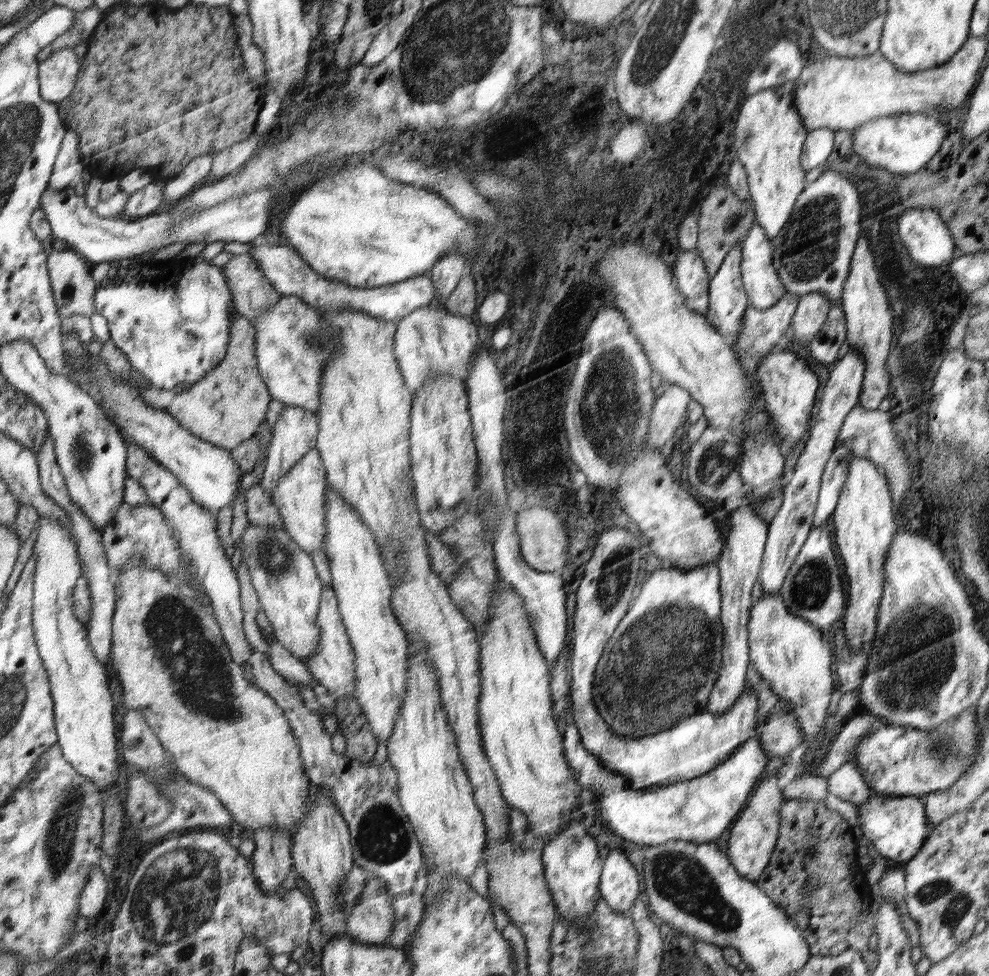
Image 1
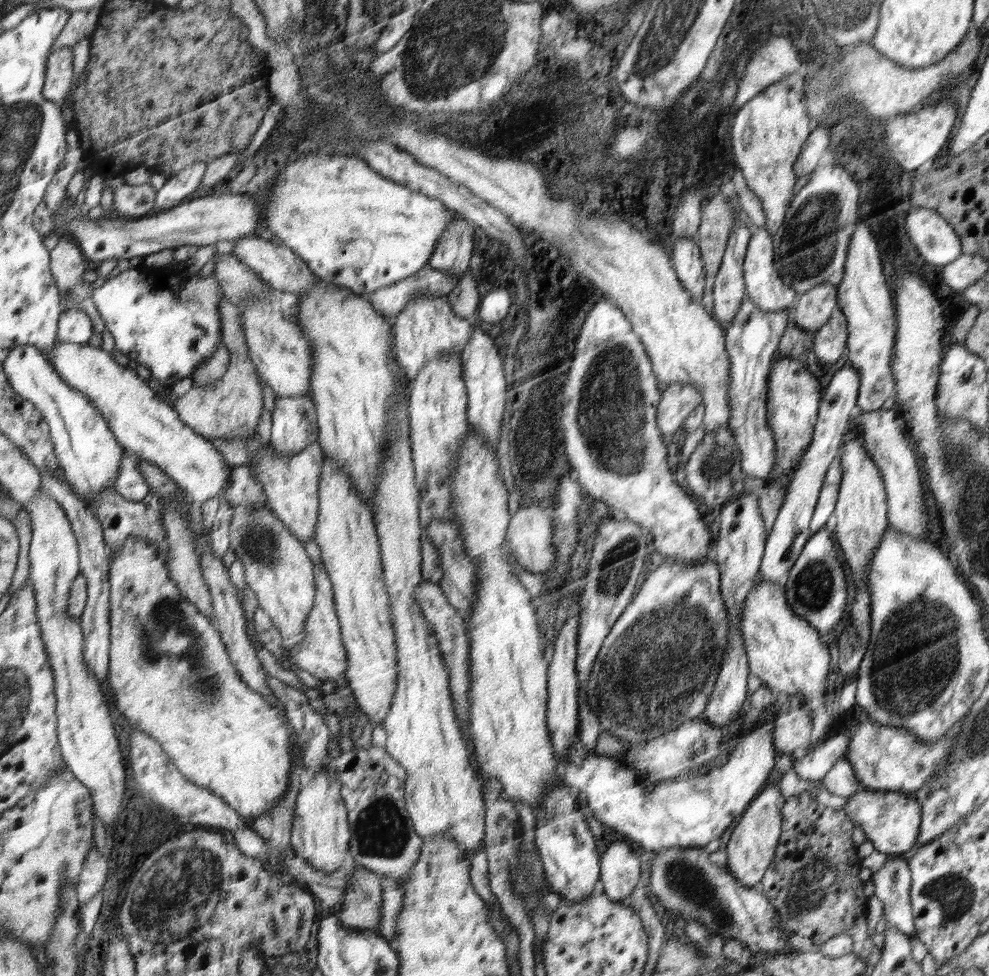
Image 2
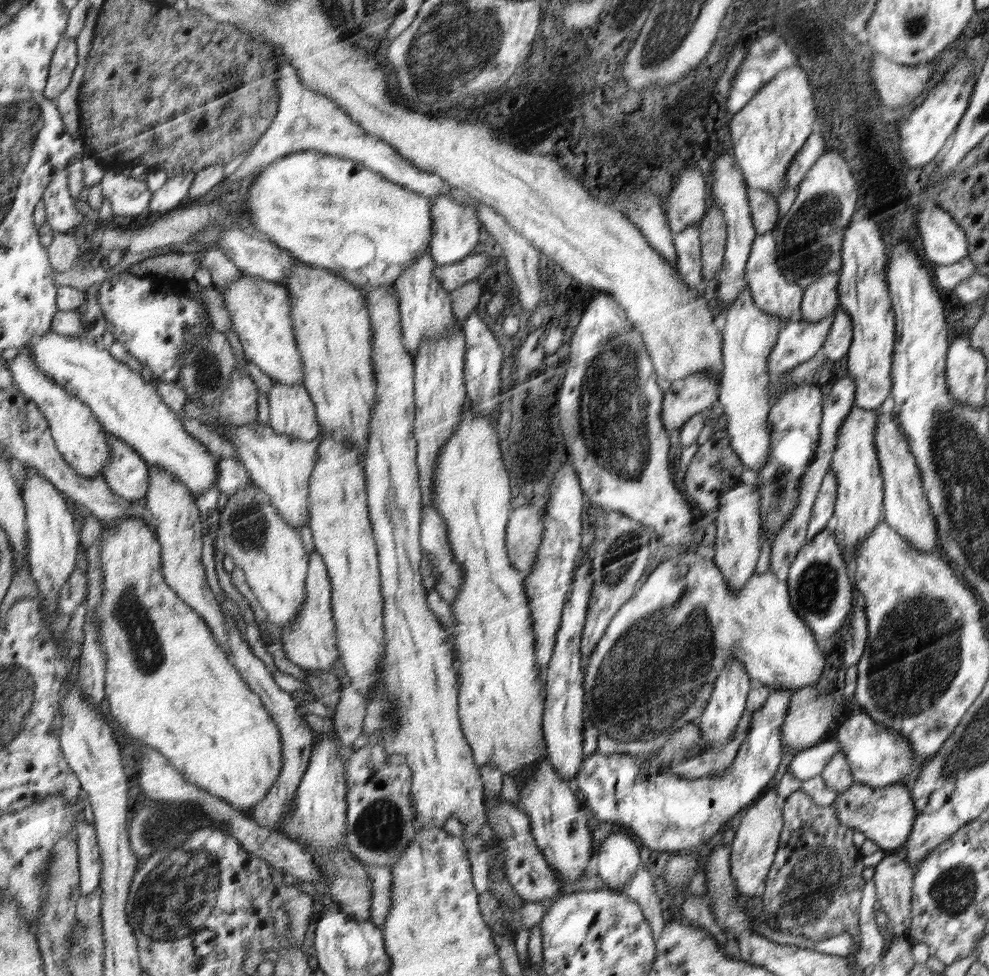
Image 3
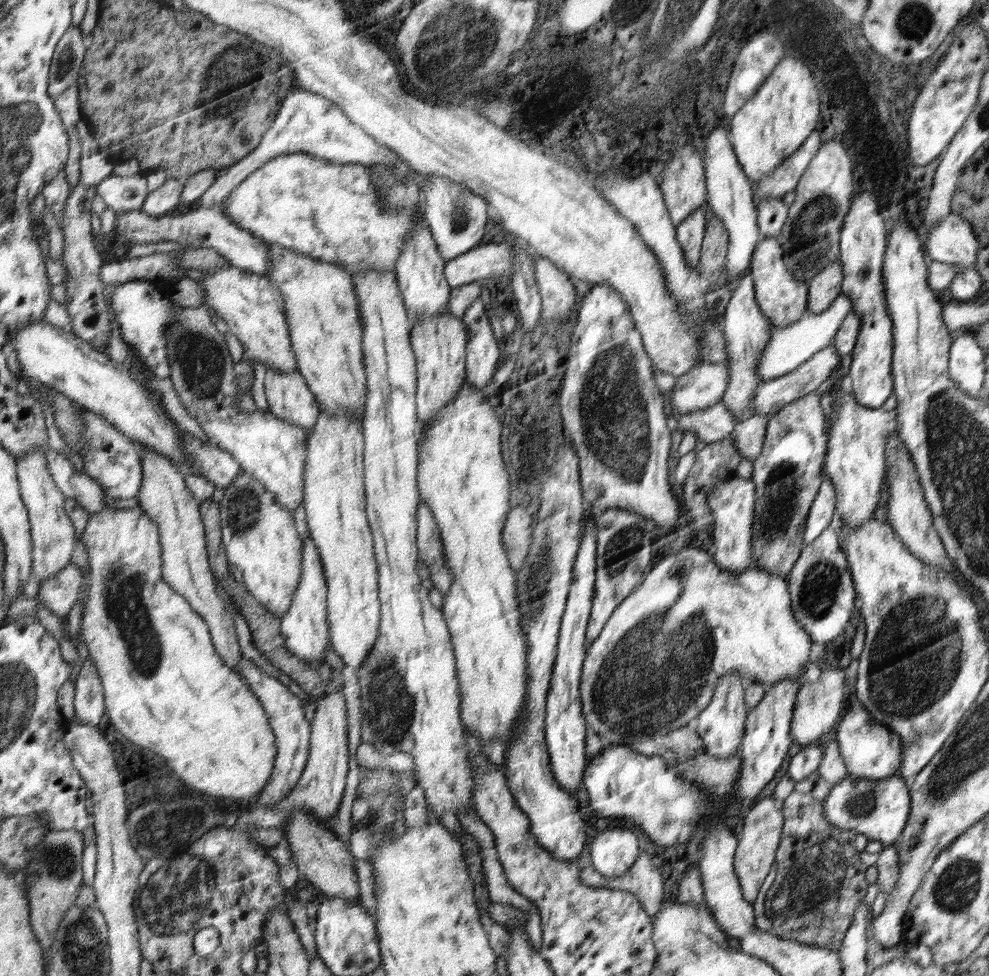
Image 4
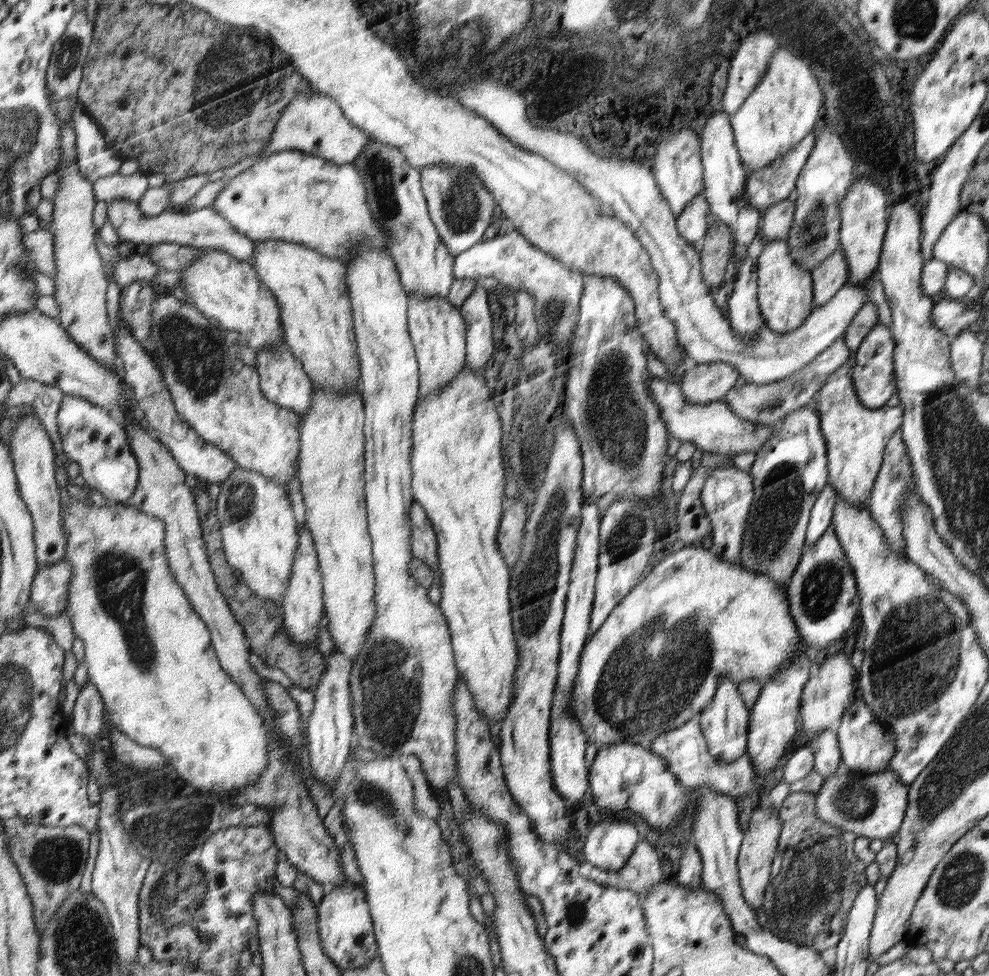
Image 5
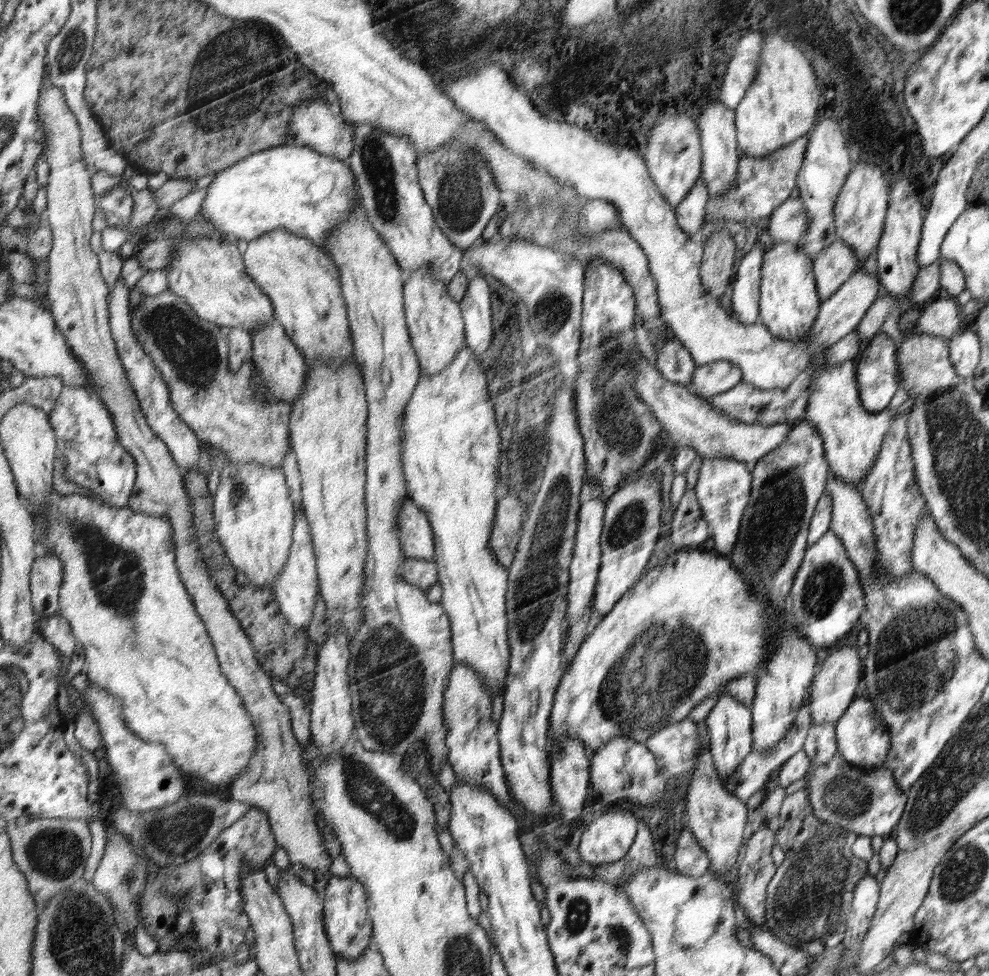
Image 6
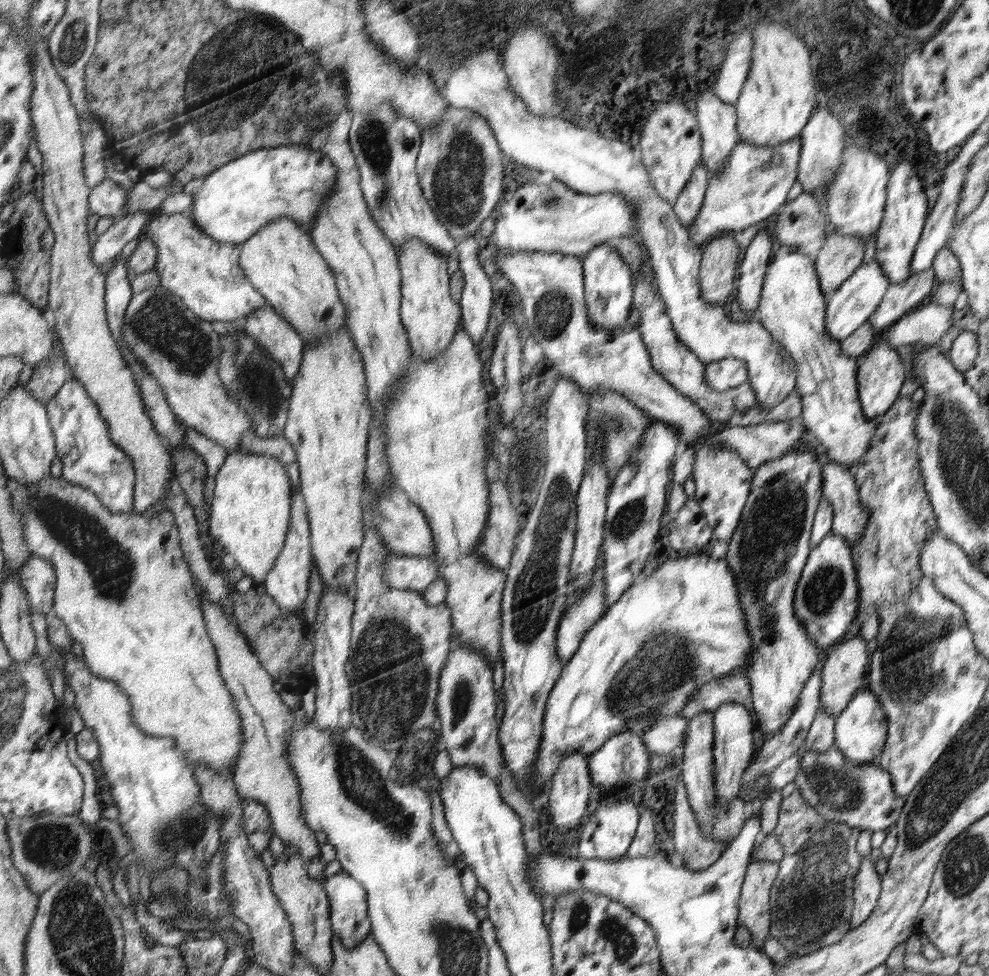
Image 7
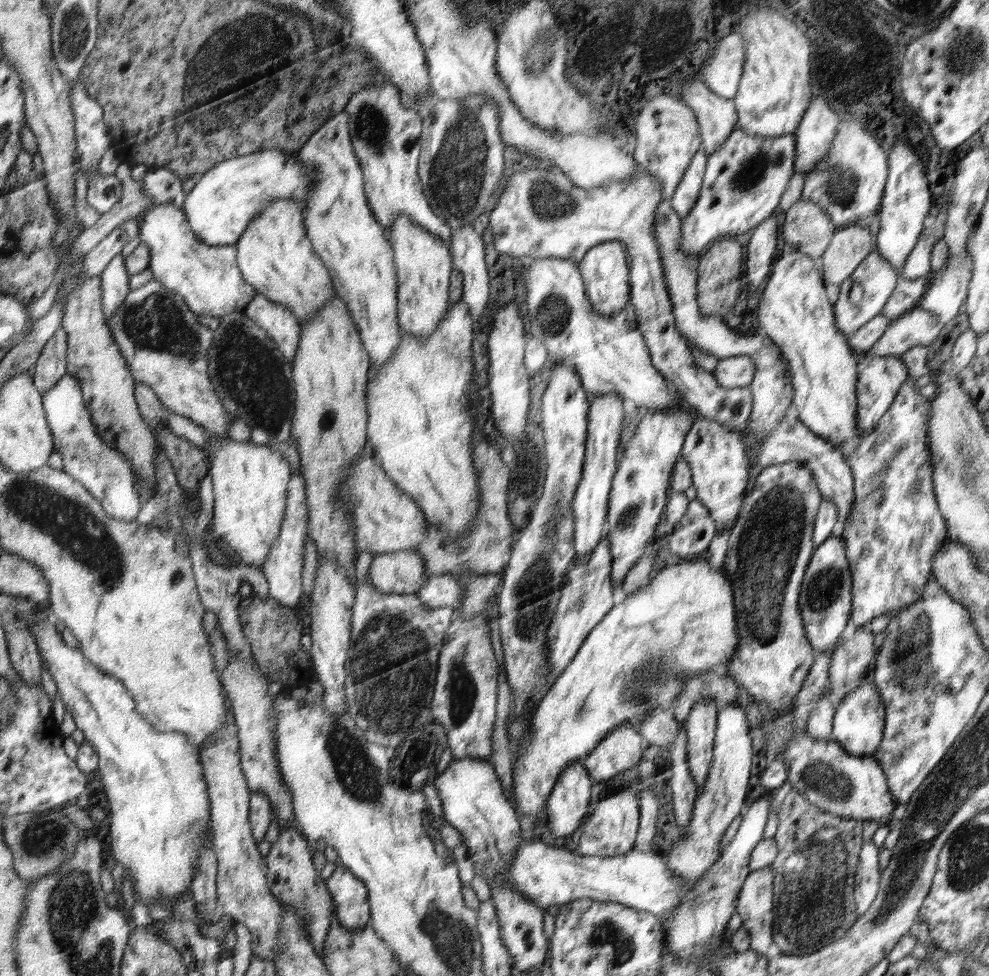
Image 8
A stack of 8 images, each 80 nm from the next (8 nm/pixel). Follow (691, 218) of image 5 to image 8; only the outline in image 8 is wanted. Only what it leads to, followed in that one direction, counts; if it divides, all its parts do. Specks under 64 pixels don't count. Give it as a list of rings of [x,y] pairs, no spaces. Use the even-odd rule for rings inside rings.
[[[701,146],[691,158],[674,194],[668,200],[681,218],[686,218],[686,215],[693,209],[694,203],[698,200],[699,194],[701,194],[707,160],[708,156]]]

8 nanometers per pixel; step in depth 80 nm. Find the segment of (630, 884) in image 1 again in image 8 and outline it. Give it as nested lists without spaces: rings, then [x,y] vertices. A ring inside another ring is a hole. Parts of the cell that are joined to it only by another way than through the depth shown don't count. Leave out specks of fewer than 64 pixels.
[[[632,789],[610,790],[600,799],[594,813],[583,824],[582,836],[576,849],[579,855],[612,857],[624,855],[632,850],[638,832],[638,798]]]

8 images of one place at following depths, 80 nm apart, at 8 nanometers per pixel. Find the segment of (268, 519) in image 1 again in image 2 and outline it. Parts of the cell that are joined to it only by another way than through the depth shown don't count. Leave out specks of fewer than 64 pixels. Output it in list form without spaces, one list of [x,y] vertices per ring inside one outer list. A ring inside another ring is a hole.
[[[249,466],[233,467],[223,498],[230,504],[251,504],[255,510],[267,506],[263,486],[250,475]]]

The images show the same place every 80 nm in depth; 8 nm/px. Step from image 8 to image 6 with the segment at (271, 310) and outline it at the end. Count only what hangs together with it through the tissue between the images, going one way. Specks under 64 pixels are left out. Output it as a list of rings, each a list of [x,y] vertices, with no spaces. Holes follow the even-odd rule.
[[[272,318],[270,322],[254,329],[250,336],[252,337],[254,366],[261,371],[261,374],[264,374],[265,382],[268,382],[269,393],[287,403],[299,398],[307,379],[307,366],[302,353],[290,341],[284,327]]]

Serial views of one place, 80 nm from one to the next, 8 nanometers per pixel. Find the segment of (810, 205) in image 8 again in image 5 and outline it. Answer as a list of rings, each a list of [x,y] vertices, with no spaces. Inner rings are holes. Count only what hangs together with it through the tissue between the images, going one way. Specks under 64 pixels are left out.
[[[781,200],[769,206],[761,214],[760,227],[769,240],[784,239],[788,236],[790,225],[793,223],[795,202]]]

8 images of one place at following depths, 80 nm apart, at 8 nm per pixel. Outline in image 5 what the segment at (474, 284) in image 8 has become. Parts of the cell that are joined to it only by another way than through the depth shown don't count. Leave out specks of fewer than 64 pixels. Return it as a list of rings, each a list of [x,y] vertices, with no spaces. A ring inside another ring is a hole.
[[[476,286],[472,296],[460,308],[462,319],[465,320],[468,342],[466,354],[466,367],[471,370],[484,371],[492,352],[494,339],[492,339],[492,318],[488,310],[488,294],[480,286]]]

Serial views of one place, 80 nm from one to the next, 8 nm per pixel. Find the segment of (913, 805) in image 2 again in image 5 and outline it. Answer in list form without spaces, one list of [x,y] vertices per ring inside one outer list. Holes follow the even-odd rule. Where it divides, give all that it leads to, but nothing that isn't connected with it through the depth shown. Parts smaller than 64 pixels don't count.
[[[840,762],[834,775],[826,777],[821,790],[815,795],[815,812],[822,822],[836,826],[848,833],[884,841],[892,838],[905,817],[909,786],[902,784],[892,770],[872,775],[850,775]]]

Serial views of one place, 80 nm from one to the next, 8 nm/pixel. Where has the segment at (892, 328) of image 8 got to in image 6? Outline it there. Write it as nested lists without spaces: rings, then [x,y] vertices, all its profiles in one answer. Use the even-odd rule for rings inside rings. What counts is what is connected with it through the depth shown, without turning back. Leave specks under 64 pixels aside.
[[[938,296],[926,304],[922,315],[914,321],[913,333],[950,339],[966,325],[971,324],[970,319],[961,319],[960,310],[961,308],[954,298]]]

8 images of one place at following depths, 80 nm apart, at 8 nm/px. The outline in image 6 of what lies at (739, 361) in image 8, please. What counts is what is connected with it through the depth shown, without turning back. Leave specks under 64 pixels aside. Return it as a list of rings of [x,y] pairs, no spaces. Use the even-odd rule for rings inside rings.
[[[729,361],[710,362],[695,368],[689,391],[702,399],[723,394],[743,380],[738,365]]]

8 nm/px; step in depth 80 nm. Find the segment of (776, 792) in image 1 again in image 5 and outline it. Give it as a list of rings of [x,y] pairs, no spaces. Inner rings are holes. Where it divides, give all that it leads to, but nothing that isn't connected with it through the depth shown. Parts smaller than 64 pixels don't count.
[[[760,806],[756,810],[754,809],[750,818],[750,826],[748,826],[748,831],[744,833],[737,858],[742,898],[755,913],[762,909],[765,890],[769,884],[770,867],[777,852],[779,835],[782,829],[782,822],[778,819],[777,814],[770,807],[762,808]]]

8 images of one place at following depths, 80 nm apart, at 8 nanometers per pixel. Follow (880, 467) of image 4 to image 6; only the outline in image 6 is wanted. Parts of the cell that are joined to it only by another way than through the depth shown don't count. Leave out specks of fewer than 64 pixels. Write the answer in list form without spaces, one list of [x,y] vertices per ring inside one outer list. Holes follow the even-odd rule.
[[[825,348],[822,351],[819,351],[818,354],[814,355],[814,359],[808,363],[808,366],[806,366],[806,369],[812,369],[815,374],[813,374],[812,382],[810,383],[811,393],[808,397],[808,402],[806,405],[806,412],[804,414],[806,418],[806,422],[810,422],[810,426],[818,432],[818,436],[822,438],[823,441],[823,447],[825,450],[825,459],[827,460],[828,466],[829,466],[829,474],[833,474],[835,478],[839,478],[840,480],[843,480],[846,484],[851,484],[852,486],[855,486],[858,491],[860,491],[860,488],[863,487],[863,479],[867,477],[867,474],[870,472],[871,466],[874,466],[875,458],[878,456],[879,450],[882,446],[882,439],[884,439],[886,432],[890,430],[890,427],[892,427],[892,421],[894,421],[894,417],[896,415],[908,415],[909,412],[912,410],[912,407],[914,405],[914,400],[912,398],[908,398],[903,404],[900,404],[898,408],[896,409],[889,409],[886,407],[884,410],[881,410],[877,413],[871,413],[870,411],[867,411],[861,403],[861,400],[859,399],[859,392],[858,392],[858,385],[856,382],[856,373],[855,373],[855,367],[852,362],[852,360],[844,362],[840,364],[840,366],[834,366],[830,367],[830,365],[826,365],[826,352],[828,352],[828,348]]]

